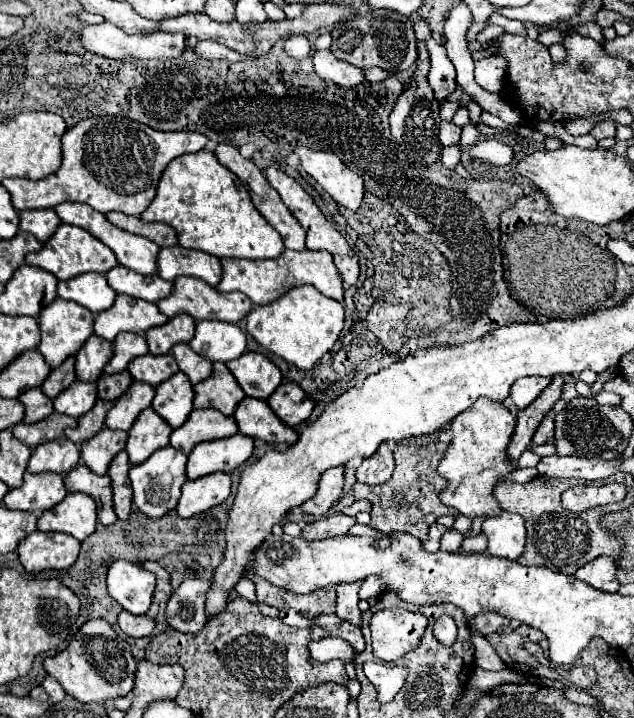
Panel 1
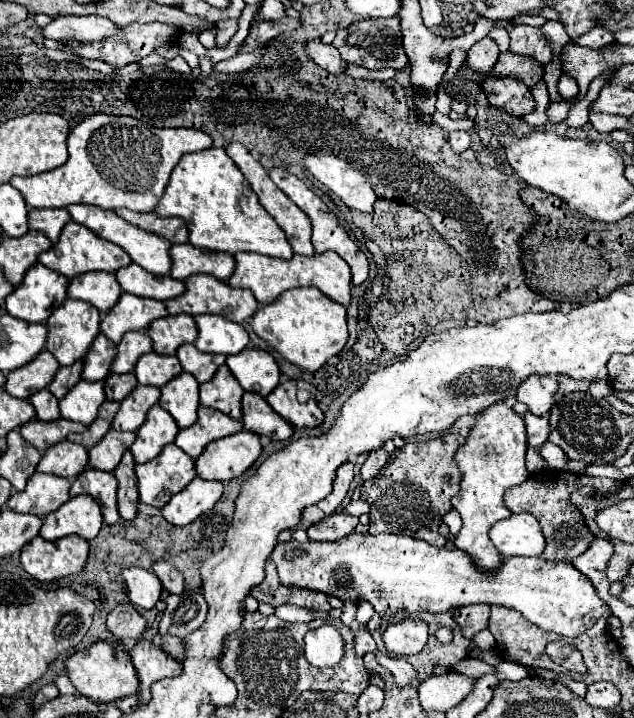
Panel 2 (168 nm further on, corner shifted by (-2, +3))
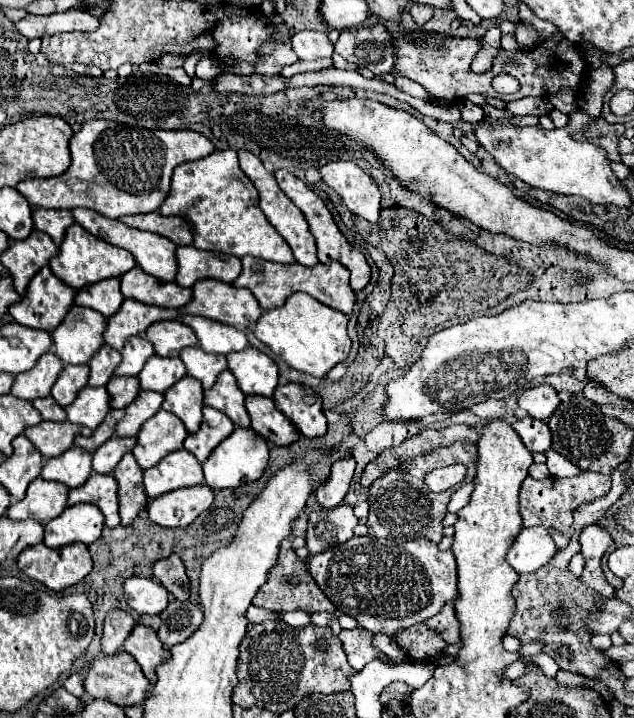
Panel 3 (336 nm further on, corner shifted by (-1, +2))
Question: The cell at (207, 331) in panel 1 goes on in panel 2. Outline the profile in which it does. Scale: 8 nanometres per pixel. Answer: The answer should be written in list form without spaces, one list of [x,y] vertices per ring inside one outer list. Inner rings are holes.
[[[202,314],[194,318],[198,324],[198,338],[194,346],[210,354],[238,354],[250,342],[242,324],[226,320],[224,316]]]

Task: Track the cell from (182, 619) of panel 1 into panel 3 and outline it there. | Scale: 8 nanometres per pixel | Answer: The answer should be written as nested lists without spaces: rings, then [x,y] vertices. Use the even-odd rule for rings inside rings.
[[[189,601],[169,603],[169,607],[159,617],[161,617],[161,627],[157,635],[167,649],[189,639],[203,623],[203,611]]]

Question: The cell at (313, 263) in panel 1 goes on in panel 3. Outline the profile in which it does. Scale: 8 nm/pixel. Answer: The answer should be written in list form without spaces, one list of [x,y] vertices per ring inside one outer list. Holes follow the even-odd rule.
[[[243,257],[241,261],[243,261],[243,271],[235,279],[233,285],[249,289],[257,297],[257,301],[263,309],[281,307],[289,295],[293,295],[297,291],[303,291],[303,293],[309,293],[311,297],[319,299],[323,305],[327,305],[331,309],[337,309],[345,315],[351,315],[351,311],[353,311],[355,293],[349,287],[349,271],[337,261],[333,261],[331,265],[317,263],[315,267],[305,267],[301,263],[281,265],[281,263],[255,259],[255,257]]]

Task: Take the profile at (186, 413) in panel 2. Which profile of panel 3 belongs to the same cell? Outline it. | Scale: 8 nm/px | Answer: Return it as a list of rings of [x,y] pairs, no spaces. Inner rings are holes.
[[[185,375],[185,379],[177,381],[163,395],[165,395],[163,409],[177,415],[187,427],[187,431],[195,433],[201,425],[201,409],[203,409],[201,381]]]

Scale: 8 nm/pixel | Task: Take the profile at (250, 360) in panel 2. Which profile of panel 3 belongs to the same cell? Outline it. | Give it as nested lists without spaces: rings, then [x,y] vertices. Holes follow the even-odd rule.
[[[247,347],[243,351],[229,353],[227,363],[245,395],[273,395],[279,379],[279,369],[271,357],[253,347]]]

